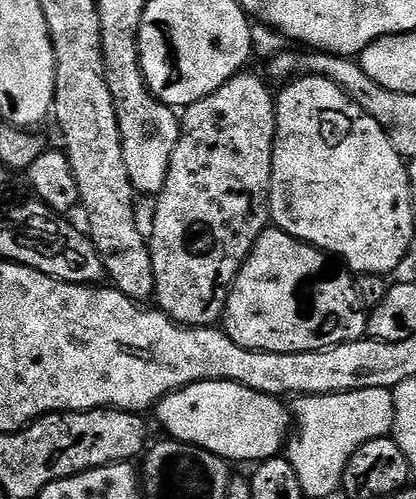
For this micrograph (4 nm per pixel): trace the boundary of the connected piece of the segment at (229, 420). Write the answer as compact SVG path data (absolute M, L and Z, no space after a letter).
M211 381L193 383L179 391L171 391L160 403L156 404L157 419L165 426L170 440L178 443L194 443L197 447L207 449L212 455L219 455L226 461L233 459L253 459L264 461L282 454L291 431L291 411L285 407L276 395L264 395L255 389L247 389L231 381Z

